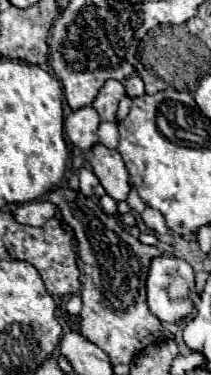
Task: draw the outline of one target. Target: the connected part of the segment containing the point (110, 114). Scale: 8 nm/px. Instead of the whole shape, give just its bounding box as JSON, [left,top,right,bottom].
[93,80,125,122]

